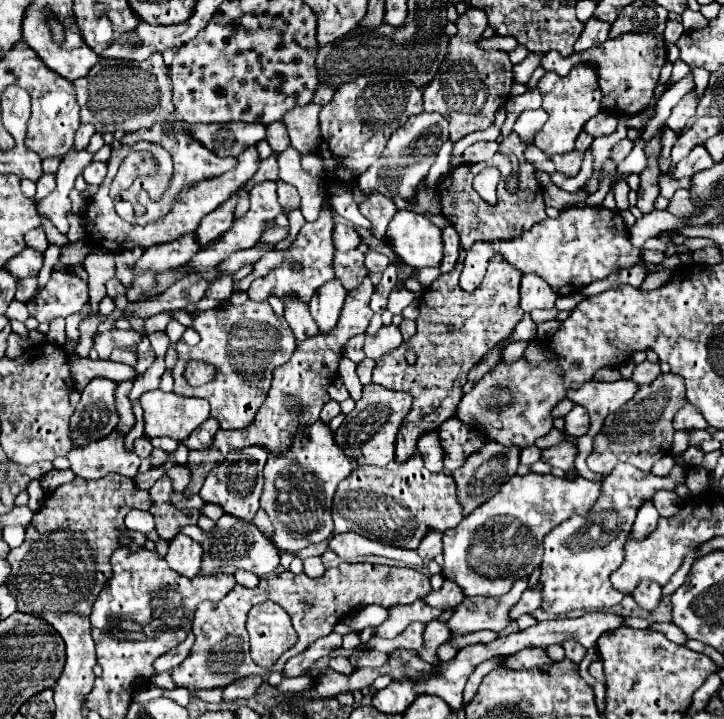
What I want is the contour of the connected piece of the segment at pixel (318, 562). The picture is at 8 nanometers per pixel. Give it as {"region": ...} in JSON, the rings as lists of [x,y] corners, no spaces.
{"region":[[[310,557],[304,559],[304,573],[308,577],[322,577],[324,575],[324,563],[320,557]]]}

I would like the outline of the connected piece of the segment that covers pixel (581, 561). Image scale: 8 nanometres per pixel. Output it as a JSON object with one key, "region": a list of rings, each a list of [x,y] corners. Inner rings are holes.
{"region":[[[628,463],[616,465],[616,469],[602,481],[602,491],[592,507],[592,513],[584,517],[570,517],[552,529],[548,537],[544,537],[546,551],[540,567],[542,609],[560,615],[574,609],[602,611],[618,605],[624,593],[612,589],[610,573],[616,571],[624,561],[624,541],[628,541],[640,501],[652,499],[658,489],[674,491],[676,485],[686,481],[688,471],[690,467],[686,463],[676,463],[666,477],[656,477]]]}

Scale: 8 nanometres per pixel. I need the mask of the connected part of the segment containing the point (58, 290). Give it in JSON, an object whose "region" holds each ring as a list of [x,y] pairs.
{"region":[[[54,271],[50,281],[34,293],[38,323],[50,323],[58,317],[78,313],[88,303],[88,283],[68,271]]]}

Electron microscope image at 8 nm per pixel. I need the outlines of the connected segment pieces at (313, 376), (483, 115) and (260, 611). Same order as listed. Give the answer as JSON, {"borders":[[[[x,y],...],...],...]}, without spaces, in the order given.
{"borders":[[[[366,277],[358,289],[346,295],[346,303],[336,329],[332,329],[328,335],[316,335],[302,341],[296,347],[292,359],[274,369],[272,387],[268,391],[266,401],[258,409],[256,419],[252,421],[252,425],[238,431],[238,449],[244,445],[262,445],[270,453],[286,453],[288,445],[292,443],[292,437],[300,433],[300,429],[312,425],[312,421],[318,421],[320,409],[324,407],[324,403],[330,401],[328,387],[336,379],[338,361],[342,357],[342,349],[346,341],[358,333],[364,333],[370,325],[372,293],[374,293],[374,285]]],[[[470,9],[458,19],[458,33],[450,39],[448,57],[440,67],[440,73],[430,85],[424,87],[424,111],[440,113],[450,123],[450,141],[458,141],[474,131],[486,129],[494,123],[496,111],[510,97],[510,87],[514,83],[512,63],[508,53],[502,51],[482,51],[476,39],[482,37],[486,29],[486,13],[480,9]]],[[[260,603],[248,613],[250,655],[256,665],[272,667],[278,657],[294,647],[298,635],[288,613],[276,603]]]]}

